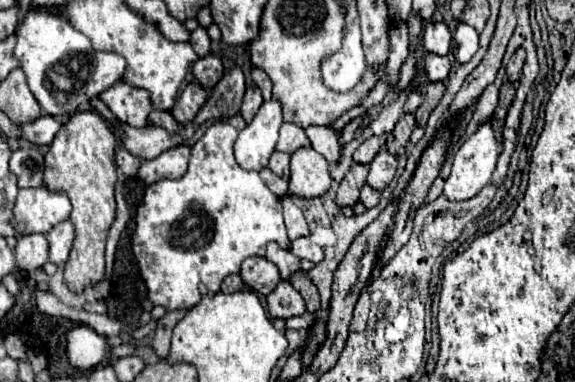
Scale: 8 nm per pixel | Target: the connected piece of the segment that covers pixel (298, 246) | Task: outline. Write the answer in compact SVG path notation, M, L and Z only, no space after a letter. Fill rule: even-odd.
M298 238L290 244L290 252L296 254L298 258L306 258L310 262L320 262L324 258L324 252L320 246L316 246L310 238Z

